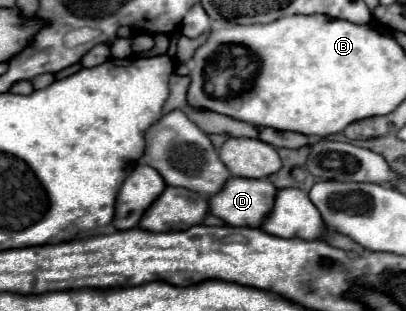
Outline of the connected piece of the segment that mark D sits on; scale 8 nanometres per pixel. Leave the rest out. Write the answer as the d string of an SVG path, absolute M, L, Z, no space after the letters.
M230 177L226 185L212 197L208 197L210 213L220 217L226 225L234 227L260 227L262 219L272 211L276 187L268 179L244 179L244 177Z

